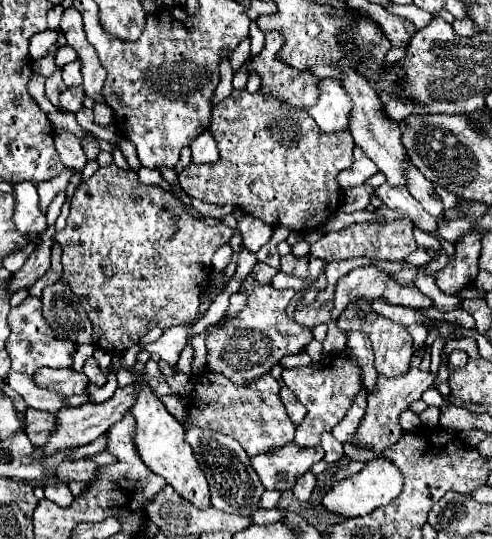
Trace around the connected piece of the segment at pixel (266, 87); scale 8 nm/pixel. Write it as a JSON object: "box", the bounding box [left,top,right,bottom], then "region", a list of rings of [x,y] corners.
{"box":[249,32,319,108],"region":[[[267,32],[265,34],[265,50],[257,58],[249,60],[249,70],[257,70],[257,74],[261,76],[261,80],[263,80],[261,92],[263,94],[271,94],[273,98],[287,102],[289,106],[295,106],[295,108],[309,108],[317,102],[317,96],[319,96],[317,80],[319,78],[315,78],[309,70],[301,72],[291,66],[285,66],[285,62],[275,60],[275,54],[281,50],[281,46],[283,46],[283,36],[279,32]]]}

